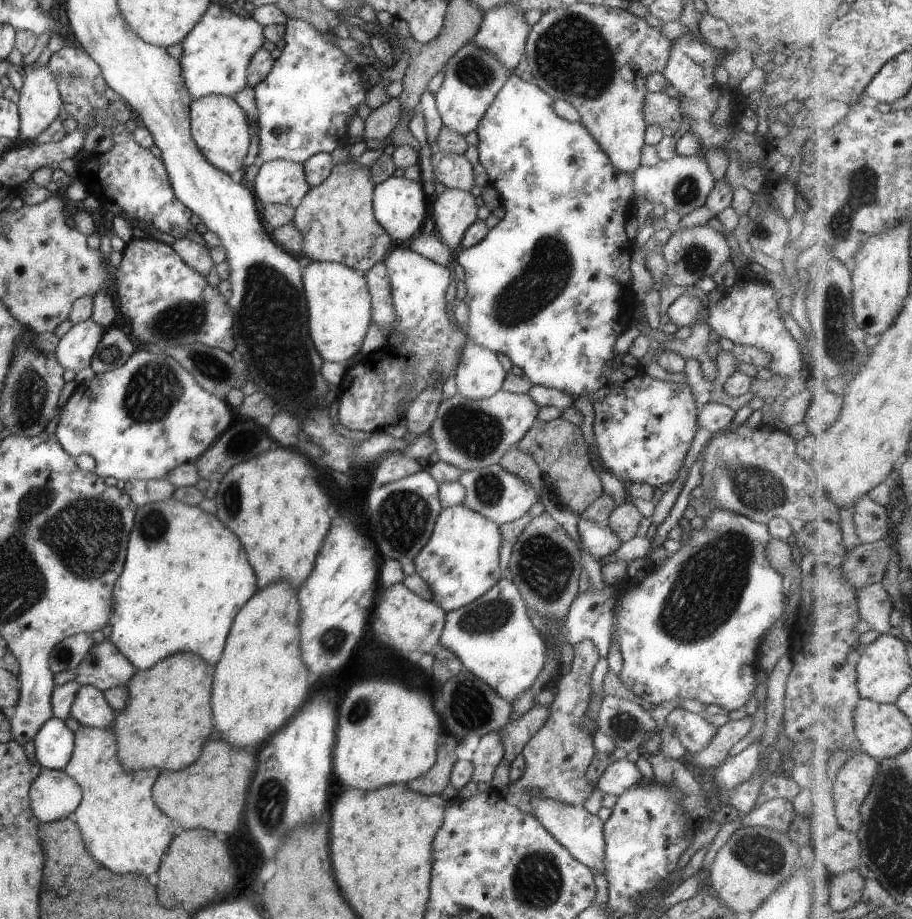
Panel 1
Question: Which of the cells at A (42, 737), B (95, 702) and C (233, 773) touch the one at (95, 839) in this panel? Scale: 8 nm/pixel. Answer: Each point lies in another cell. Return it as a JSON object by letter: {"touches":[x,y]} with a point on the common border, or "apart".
{"A":{"touches":[71,750]},"B":{"touches":[94,726]},"C":{"touches":[160,809]}}

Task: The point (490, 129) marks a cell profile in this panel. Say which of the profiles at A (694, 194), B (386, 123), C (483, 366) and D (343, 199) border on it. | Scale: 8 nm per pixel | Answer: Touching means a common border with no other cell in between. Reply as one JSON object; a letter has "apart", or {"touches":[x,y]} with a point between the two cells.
{"A":{"touches":[631,183]},"B":"apart","C":{"touches":[481,345]},"D":"apart"}

